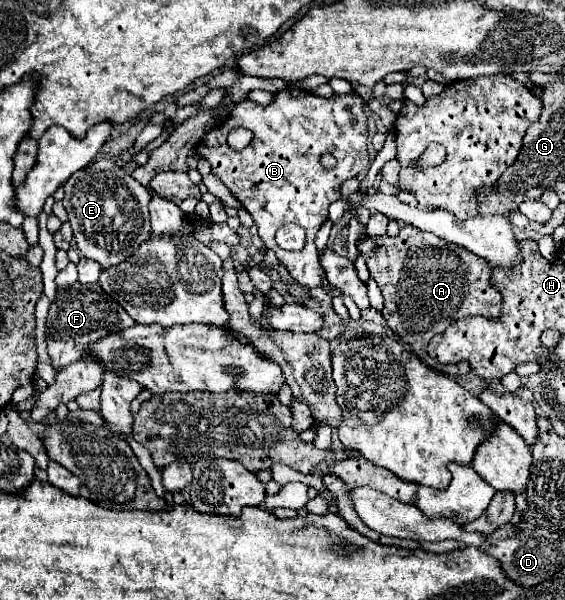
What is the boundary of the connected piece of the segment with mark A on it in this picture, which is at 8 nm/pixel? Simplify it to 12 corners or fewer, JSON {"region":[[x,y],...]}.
{"region":[[412,225],[358,245],[386,325],[426,347],[462,317],[496,317],[488,261]]}

